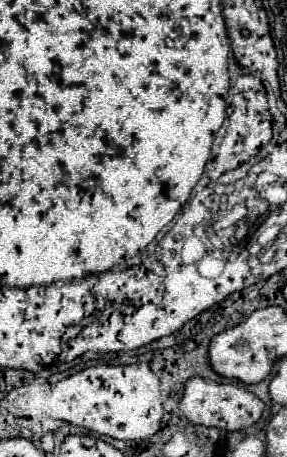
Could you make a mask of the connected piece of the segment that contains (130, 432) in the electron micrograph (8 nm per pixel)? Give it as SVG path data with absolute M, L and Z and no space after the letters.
M146 363L124 367L88 367L54 385L48 399L48 415L54 419L76 421L78 427L122 441L144 441L160 429L164 415L158 377Z

